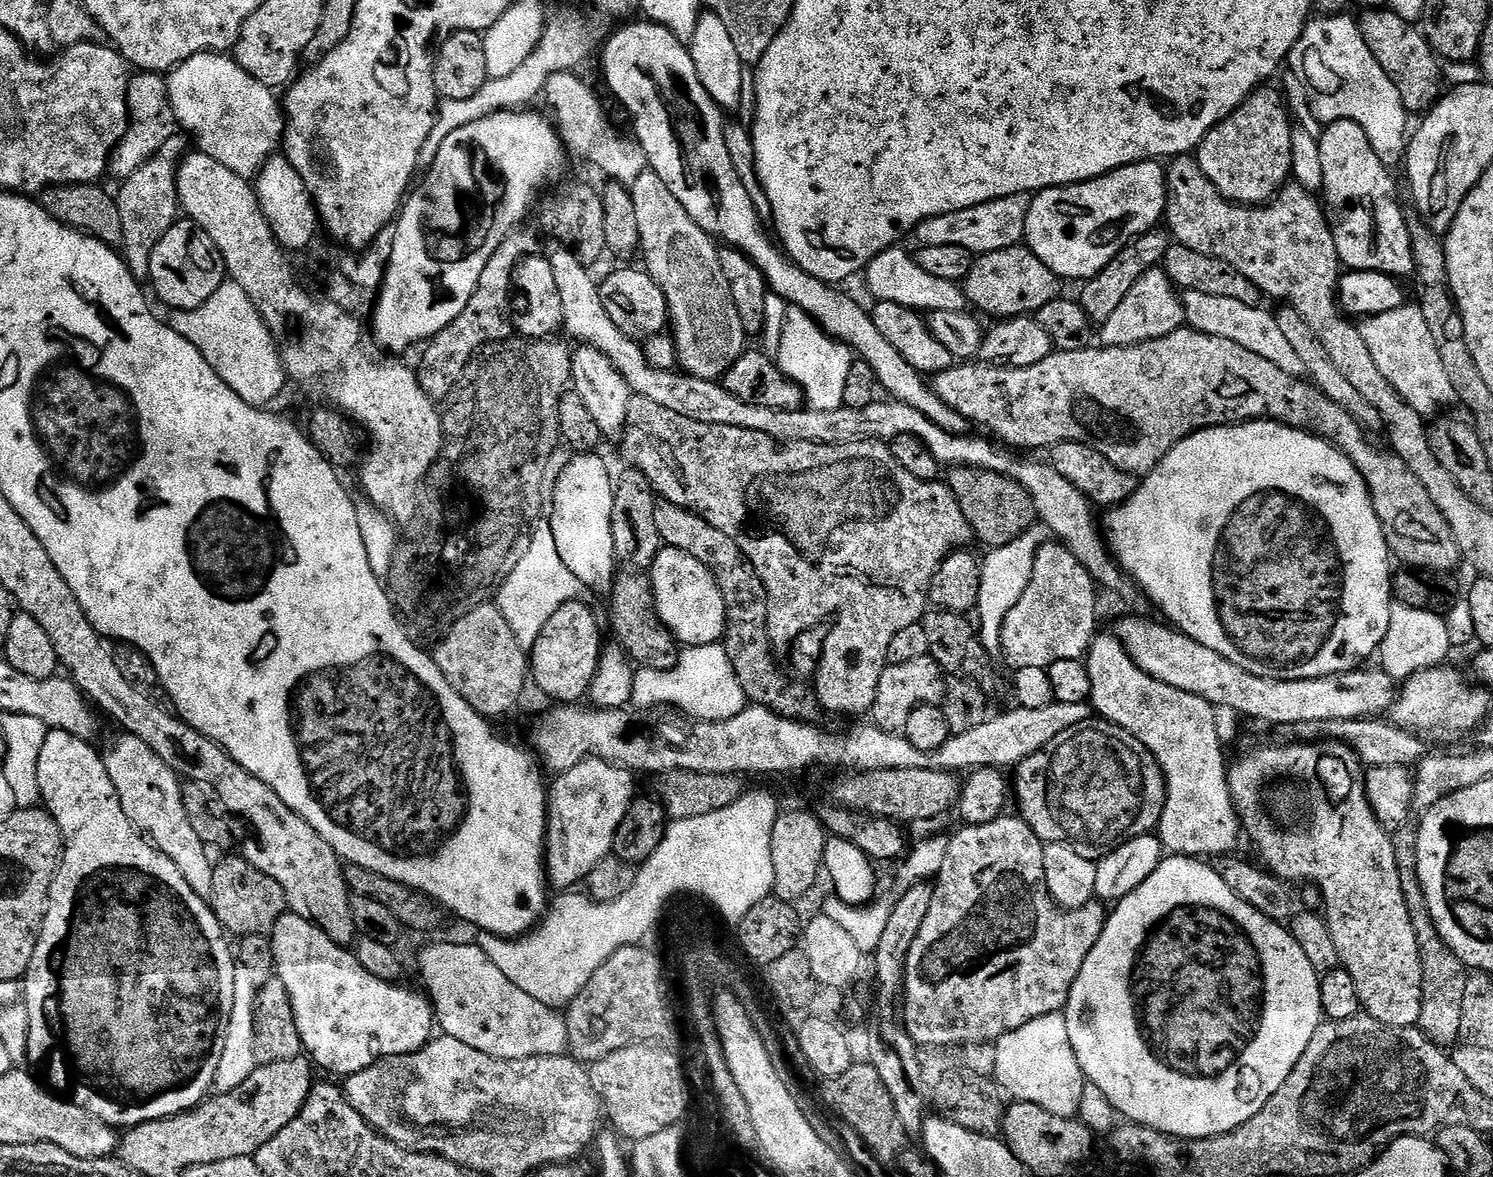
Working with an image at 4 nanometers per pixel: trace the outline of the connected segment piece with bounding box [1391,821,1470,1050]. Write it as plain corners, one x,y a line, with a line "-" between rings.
1408,821
1396,832
1391,833
1394,862
1398,862
1398,878
1402,878
1402,894
1406,898
1406,910
1410,910
1410,922
1418,937
1418,950
1424,971
1424,998
1418,1027
1429,1040
1448,1050
1451,1049
1451,1044
1456,1039
1460,1040
1462,1036
1463,999
1466,998
1466,984
1470,979
1470,972
1464,967
1458,954
1454,954
1450,946
1446,946
1446,942
1438,934
1430,918
1430,910
1426,906
1426,894
1418,878
1418,828
1417,823

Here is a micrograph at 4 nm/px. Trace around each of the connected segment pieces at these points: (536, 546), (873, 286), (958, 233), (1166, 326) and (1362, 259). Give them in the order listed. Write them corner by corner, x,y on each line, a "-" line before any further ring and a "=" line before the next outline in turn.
541,522
537,524
530,551
518,562
518,567
510,578
501,586
498,593
498,607
510,622
514,630
514,638
525,650
531,650
534,642
538,642
538,634
542,634
542,626
550,622
554,615
554,610
566,606
571,600
581,599
585,586
570,574
566,567
566,562
562,562
562,557
558,554
558,546
554,546
554,530
551,523
=
900,246
888,248
868,263
866,277
873,301
898,302
898,306
915,308
921,314
938,310
965,311
966,297
960,284
945,282
942,278
926,274
926,270
922,270
922,266
918,266
918,262
909,253
907,256
902,249
=
1023,192
982,202
982,206
970,206
970,210
954,210
954,214
935,216
917,226
915,243
920,246
966,246
973,254
1015,248
1024,240
1026,216
1030,214
1031,205
1032,196
=
1163,267
1151,268
1138,282
1134,282
1134,290
1126,294
1118,310
1114,310
1110,322
1099,325
1098,340
1106,348
1125,348
1142,342
1150,342
1158,338
1166,338
1166,334
1174,334
1185,327
1184,301
1172,279
1164,273
=
1335,120
1323,131
1319,133
1324,173
1322,200
1341,265
1353,272
1380,271
1395,278
1411,277
1415,260
1410,230
1406,212
1396,201
1393,173
1374,154
1374,146
1370,146
1370,138
1358,122

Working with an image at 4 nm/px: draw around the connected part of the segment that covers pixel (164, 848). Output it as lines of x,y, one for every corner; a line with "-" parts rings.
120,734
116,745
109,752
105,751
103,758
106,774
110,774
114,790
118,790
126,818
130,818
137,832
143,834
149,843
174,862
199,897
211,899
214,862
209,858
209,849
190,827
190,818
186,818
186,806
182,806
181,777
137,736

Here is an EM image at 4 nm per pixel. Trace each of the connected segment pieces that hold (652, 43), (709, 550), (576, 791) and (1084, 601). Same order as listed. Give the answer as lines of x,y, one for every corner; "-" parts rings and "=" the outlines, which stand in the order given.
628,22
617,27
620,29
613,36
611,33
607,37
602,53
604,52
606,78
610,81
610,88
620,99
619,107
627,111
631,127
636,127
634,136
648,155
649,169
656,172
658,178
666,182
666,186
670,186
670,194
674,194
674,198
678,198
678,202
686,206
686,214
690,214
690,218
698,222
698,226
702,226
704,232
719,241
721,245
736,248
742,254
746,254
746,258
750,258
750,262
754,262
754,266
762,270
771,293
781,296
788,306
800,308
806,314
810,314
810,318
818,322
818,326
824,329
825,334
833,336
835,340
851,348
859,359
861,356
872,367
877,382
889,392
887,395
891,399
899,404
914,406
918,414
926,414
926,418
942,426
942,430
952,432
956,436
965,435
970,428
968,421
962,414
946,406
946,402
938,398
931,383
922,373
914,370
914,366
910,366
910,362
906,362
906,358
902,358
902,354
898,354
898,350
894,350
894,346
890,346
890,342
886,342
886,338
878,334
878,326
874,326
869,309
863,308
854,297
840,292
844,290
839,287
806,274
806,270
802,270
795,262
788,259
770,232
768,237
768,232
764,229
767,228
765,221
761,220
758,210
754,210
754,202
750,202
750,194
746,194
746,186
738,182
734,162
730,162
724,137
725,113
716,105
714,98
706,94
706,86
698,82
698,70
694,70
694,58
670,29
651,22
636,23
640,22
=
657,499
654,527
660,535
661,545
682,550
690,554
690,558
698,558
698,562
702,562
702,566
706,566
706,570
714,574
718,590
722,590
722,602
726,606
722,643
730,658
730,666
734,666
736,683
744,691
745,701
781,714
790,710
793,717
803,717
804,707
808,704
807,698
800,696
798,689
788,685
787,678
780,673
780,668
772,657
774,646
768,637
766,586
762,578
758,578
758,570
754,570
750,558
746,558
742,550
738,550
738,542
722,534
722,530
714,530
714,526
710,526
706,518
674,506
668,500
=
583,760
553,780
548,793
548,834
544,838
548,883
556,890
572,890
587,881
598,862
613,855
618,826
622,826
622,818
626,818
638,791
633,773
604,760
=
1049,542
1041,546
1034,562
1034,574
1026,594
1018,598
1018,606
1006,614
1006,622
1002,626
1000,635
1000,652
1012,670
1038,666
1051,668
1058,662
1067,660
1084,660
1088,654
1088,647
1098,635
1096,629
1096,592
1098,585
1092,575
1070,554
1070,550
1060,542

